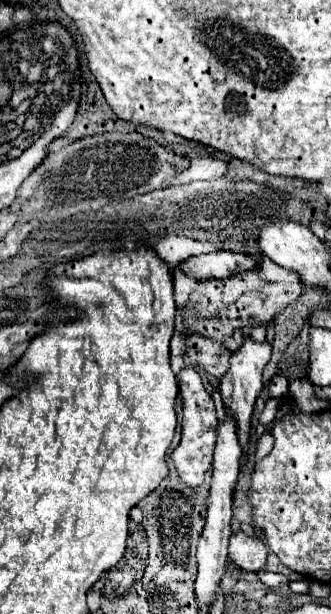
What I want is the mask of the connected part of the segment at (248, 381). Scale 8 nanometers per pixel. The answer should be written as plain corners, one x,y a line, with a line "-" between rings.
246,337
240,345
238,351
234,351
230,355
230,367
228,373
222,377
220,381
220,393
224,399
224,405
232,411
232,415
238,421
238,437
242,443
242,449
248,449
248,431
250,431
250,417
252,417
252,409
254,409
254,401
262,389
262,369
264,365
270,361
272,355
272,343
268,341
254,341
252,337

